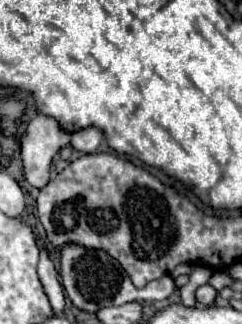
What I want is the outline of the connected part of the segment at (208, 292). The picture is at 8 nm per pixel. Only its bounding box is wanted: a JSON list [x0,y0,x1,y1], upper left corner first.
[196,284,218,306]

